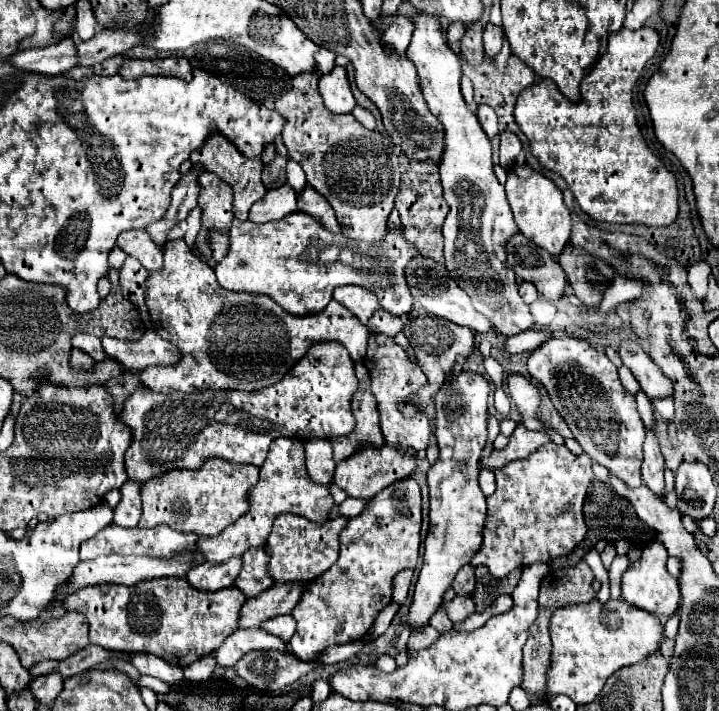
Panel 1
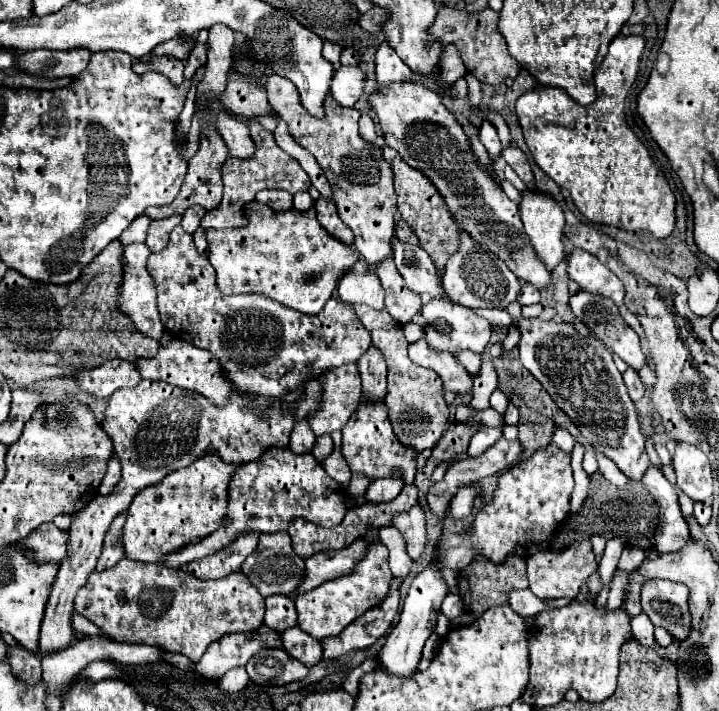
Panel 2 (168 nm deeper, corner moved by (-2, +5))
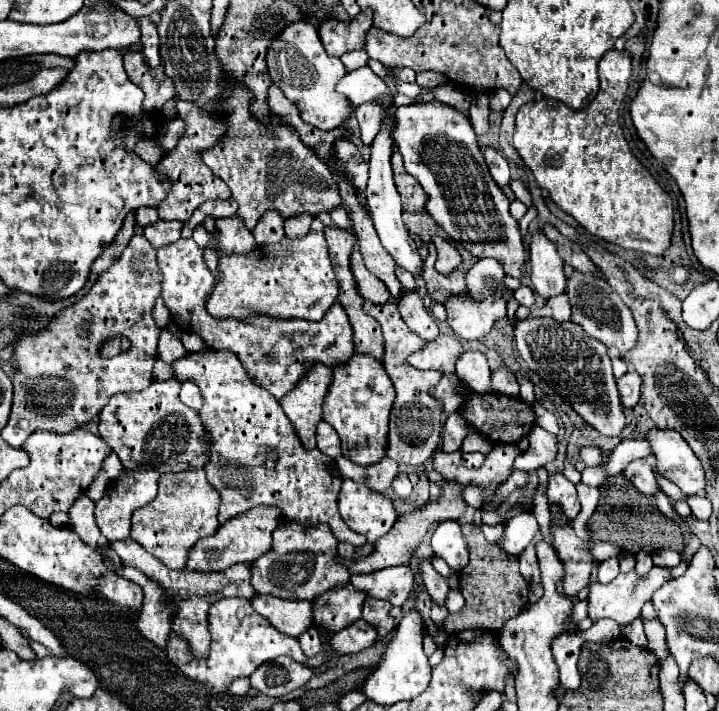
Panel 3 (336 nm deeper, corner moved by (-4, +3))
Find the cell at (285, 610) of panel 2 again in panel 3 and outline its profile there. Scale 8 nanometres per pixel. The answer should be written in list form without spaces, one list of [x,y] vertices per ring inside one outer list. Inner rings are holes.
[[[257,594],[257,598],[253,598],[251,604],[279,632],[295,638],[313,624],[311,602],[305,602],[305,600],[283,600],[277,596]]]

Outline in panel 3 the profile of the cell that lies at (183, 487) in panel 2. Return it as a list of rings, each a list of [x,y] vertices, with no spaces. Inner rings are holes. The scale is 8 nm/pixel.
[[[185,470],[179,474],[163,474],[157,498],[149,506],[133,512],[131,518],[131,538],[139,542],[149,554],[159,558],[167,568],[185,568],[187,554],[197,540],[213,536],[217,532],[217,510],[221,496],[209,486],[205,470]]]

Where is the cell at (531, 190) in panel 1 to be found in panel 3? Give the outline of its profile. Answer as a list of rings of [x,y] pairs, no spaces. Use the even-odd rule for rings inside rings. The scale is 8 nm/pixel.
[[[537,230],[531,236],[529,260],[531,260],[531,284],[539,296],[551,298],[565,292],[567,284],[563,272],[565,262],[559,256],[553,242],[545,234],[541,234],[541,230]]]

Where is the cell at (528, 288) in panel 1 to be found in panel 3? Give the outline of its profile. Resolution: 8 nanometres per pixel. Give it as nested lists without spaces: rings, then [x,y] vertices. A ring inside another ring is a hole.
[[[521,286],[519,290],[515,290],[515,300],[517,300],[521,306],[531,308],[531,306],[535,304],[535,294],[533,294],[533,288],[529,288],[529,286]]]

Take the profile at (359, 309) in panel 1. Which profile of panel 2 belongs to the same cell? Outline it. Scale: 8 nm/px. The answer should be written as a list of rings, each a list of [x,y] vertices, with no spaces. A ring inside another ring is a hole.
[[[359,260],[339,280],[337,292],[347,304],[367,304],[371,308],[383,308],[383,286],[379,276]]]

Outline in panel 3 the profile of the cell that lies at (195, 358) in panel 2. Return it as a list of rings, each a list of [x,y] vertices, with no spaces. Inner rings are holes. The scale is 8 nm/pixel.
[[[201,350],[195,354],[185,354],[173,366],[173,378],[177,382],[195,382],[203,396],[203,410],[199,412],[203,426],[213,436],[211,460],[205,464],[205,472],[213,488],[221,494],[219,506],[219,522],[225,524],[229,518],[253,508],[253,506],[277,506],[281,510],[281,518],[305,526],[327,524],[333,534],[345,542],[353,542],[353,546],[363,546],[365,538],[361,534],[353,534],[345,522],[341,522],[341,514],[337,514],[337,494],[341,490],[341,474],[337,470],[337,462],[325,456],[319,450],[303,450],[293,424],[281,410],[279,402],[259,384],[249,378],[241,362],[231,350]]]

